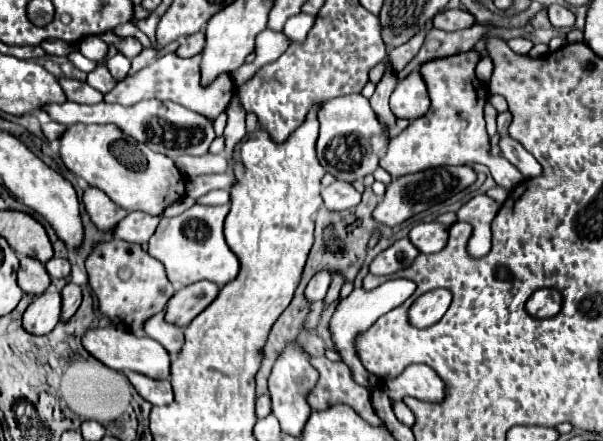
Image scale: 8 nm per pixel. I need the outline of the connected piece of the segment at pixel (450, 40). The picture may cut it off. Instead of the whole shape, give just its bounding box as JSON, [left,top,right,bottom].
[398,23,494,79]

